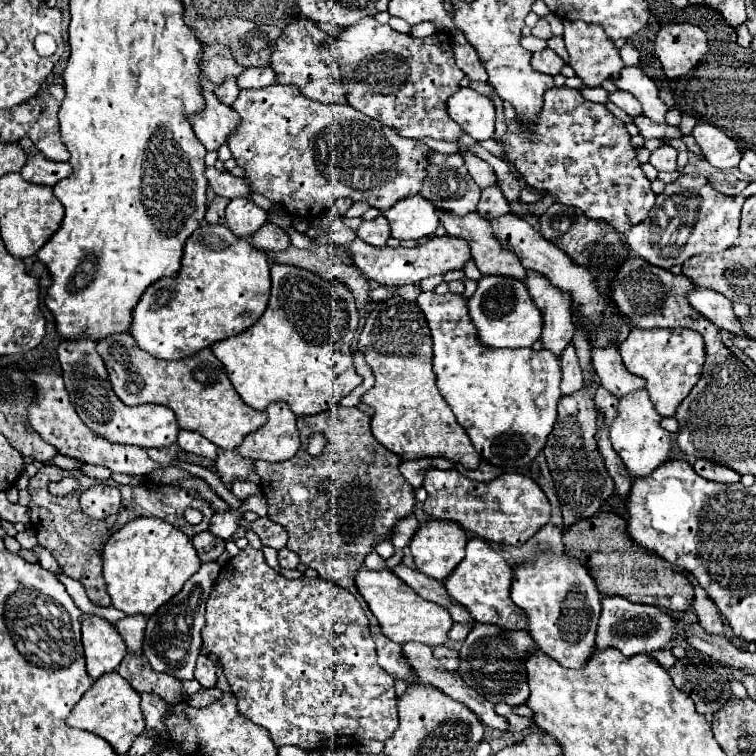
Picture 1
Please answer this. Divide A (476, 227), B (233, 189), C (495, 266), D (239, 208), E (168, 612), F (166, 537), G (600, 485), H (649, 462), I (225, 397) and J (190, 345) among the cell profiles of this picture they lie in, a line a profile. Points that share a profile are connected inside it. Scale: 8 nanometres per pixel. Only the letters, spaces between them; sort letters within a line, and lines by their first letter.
A C
B
D
E
F
G
H
I
J

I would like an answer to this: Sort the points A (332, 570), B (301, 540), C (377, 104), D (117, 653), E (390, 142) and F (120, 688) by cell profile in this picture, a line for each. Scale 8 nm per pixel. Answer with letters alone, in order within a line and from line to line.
A B
C
D
E
F

